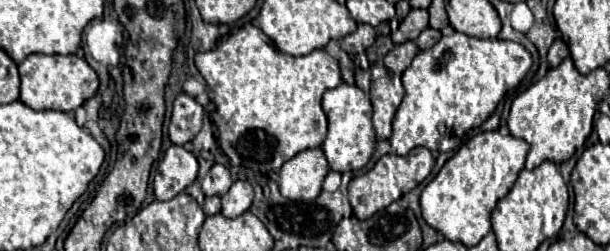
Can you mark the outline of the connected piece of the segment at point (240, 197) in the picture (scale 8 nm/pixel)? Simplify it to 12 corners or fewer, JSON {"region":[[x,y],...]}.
{"region":[[238,180],[222,196],[222,214],[236,218],[250,210],[250,182]]}

